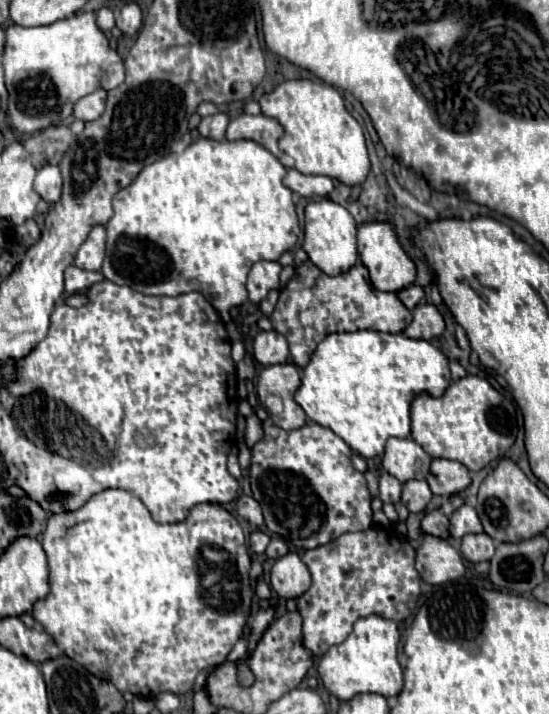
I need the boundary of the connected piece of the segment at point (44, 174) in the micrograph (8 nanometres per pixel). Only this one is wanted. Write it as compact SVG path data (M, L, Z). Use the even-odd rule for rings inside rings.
M44 166L42 170L38 170L36 180L34 180L34 190L40 194L42 200L46 200L48 204L54 204L60 200L60 192L62 192L62 176L60 176L60 168L58 166Z

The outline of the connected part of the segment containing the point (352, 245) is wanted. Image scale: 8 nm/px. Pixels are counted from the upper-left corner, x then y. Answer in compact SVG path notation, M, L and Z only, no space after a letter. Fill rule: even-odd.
M312 200L306 206L306 218L304 218L304 252L308 258L328 276L336 276L340 272L346 272L358 262L358 250L356 250L356 222L350 216L350 212L328 200Z

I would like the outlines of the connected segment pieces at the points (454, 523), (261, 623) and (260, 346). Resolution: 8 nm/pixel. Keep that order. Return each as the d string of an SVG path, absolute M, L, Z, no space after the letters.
M464 504L452 512L450 516L450 536L452 538L462 538L466 534L478 534L478 532L482 532L482 524L472 506Z
M260 608L258 614L254 616L250 628L252 628L252 634L248 636L248 652L252 652L252 648L256 648L260 636L264 634L264 630L268 628L268 624L274 620L274 610L272 608Z
M276 330L260 332L254 338L254 358L264 366L284 364L288 360L288 342L286 342L286 338Z

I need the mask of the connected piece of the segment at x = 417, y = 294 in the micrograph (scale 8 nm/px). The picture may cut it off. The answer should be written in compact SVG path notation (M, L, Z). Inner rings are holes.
M412 284L412 286L404 288L404 290L400 290L400 292L398 292L398 298L404 302L406 308L412 310L412 308L414 308L422 298L424 298L424 288Z

